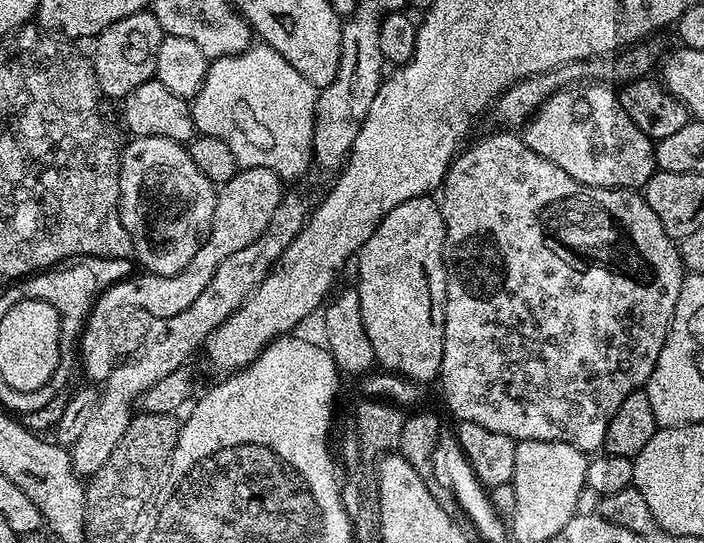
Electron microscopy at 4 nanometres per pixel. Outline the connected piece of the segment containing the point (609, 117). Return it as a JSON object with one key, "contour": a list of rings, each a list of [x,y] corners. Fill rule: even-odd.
{"contour":[[[580,82],[575,86],[560,88],[537,112],[522,129],[522,139],[534,154],[554,162],[570,178],[595,188],[627,188],[629,190],[643,189],[653,172],[657,171],[654,141],[622,110],[619,95],[611,92],[604,82]]]}

